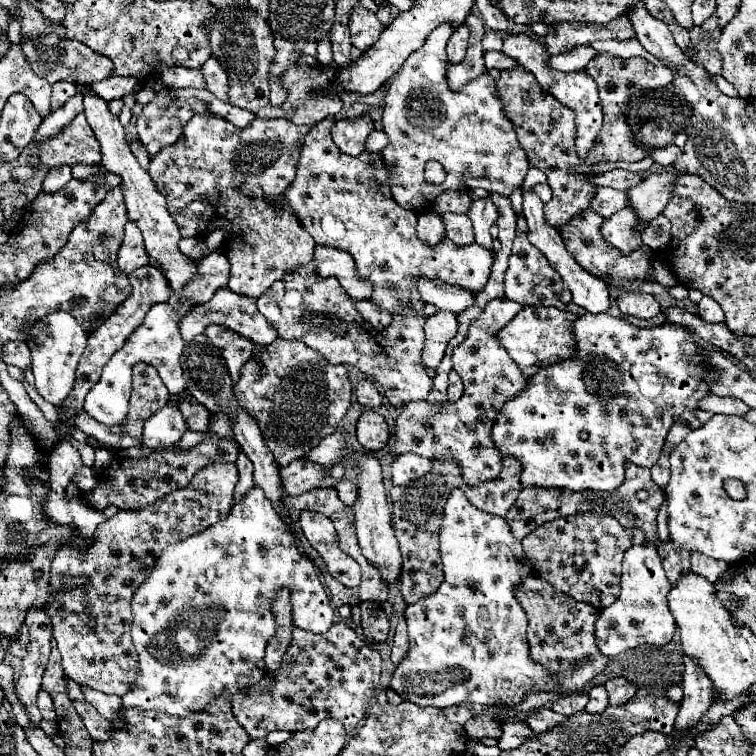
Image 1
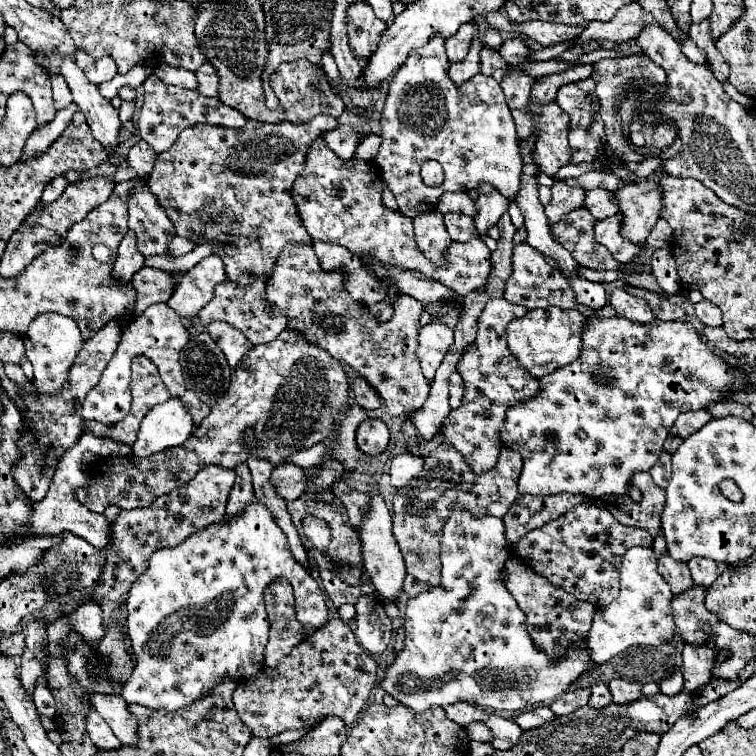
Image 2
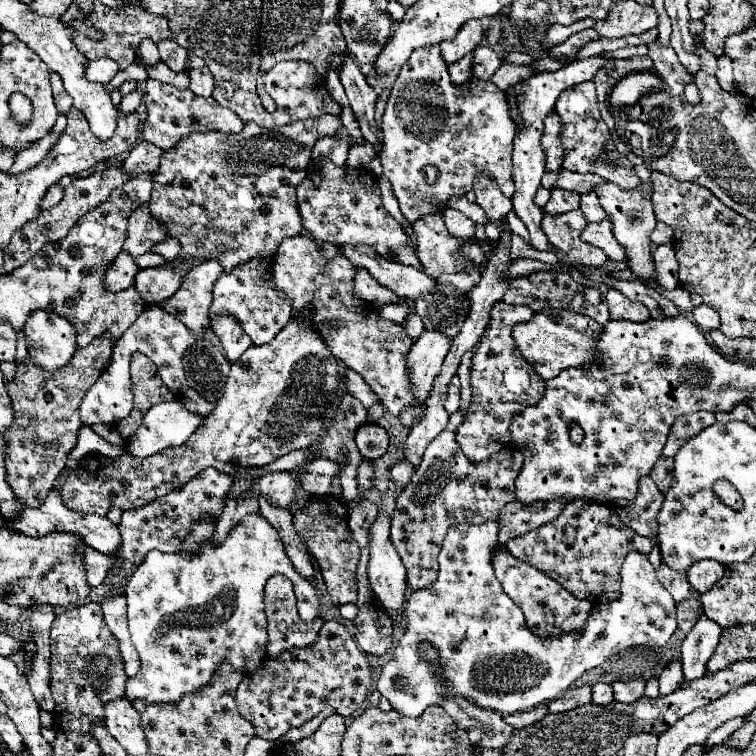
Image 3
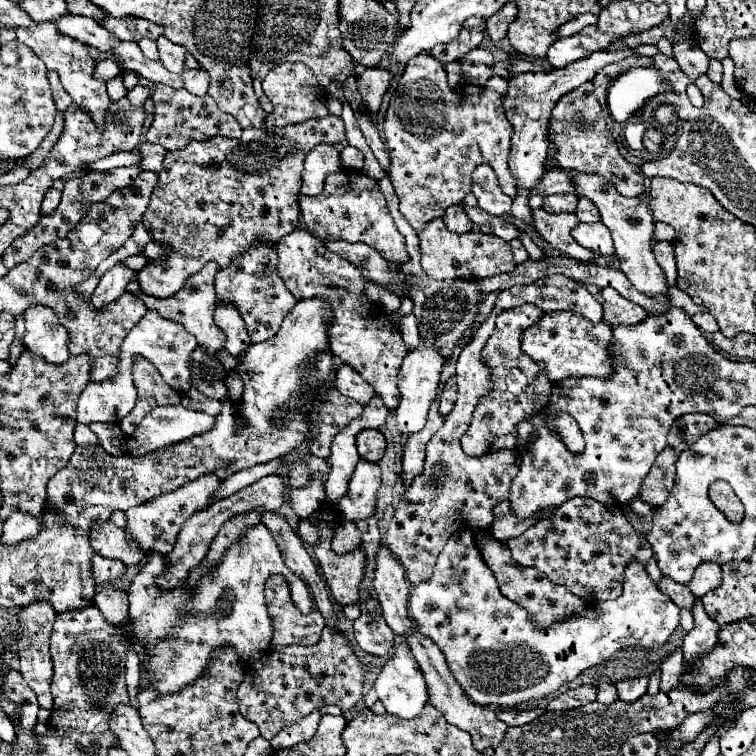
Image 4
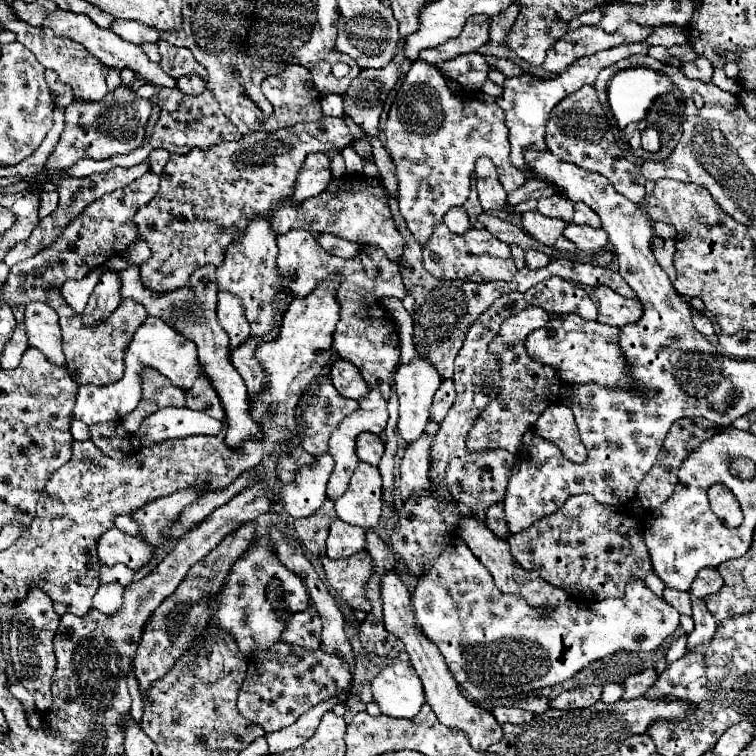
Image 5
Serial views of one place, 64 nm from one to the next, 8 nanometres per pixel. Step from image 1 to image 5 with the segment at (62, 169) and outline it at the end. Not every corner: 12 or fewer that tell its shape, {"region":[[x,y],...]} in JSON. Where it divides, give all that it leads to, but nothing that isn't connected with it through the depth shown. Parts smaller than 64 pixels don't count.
{"region":[[42,192],[40,218],[58,208],[58,192]]}

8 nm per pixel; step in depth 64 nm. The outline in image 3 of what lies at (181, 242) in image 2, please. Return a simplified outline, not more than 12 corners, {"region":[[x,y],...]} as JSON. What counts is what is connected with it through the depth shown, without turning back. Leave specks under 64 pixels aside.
{"region":[[168,238],[154,252],[168,260],[178,258],[182,246],[176,238]]}

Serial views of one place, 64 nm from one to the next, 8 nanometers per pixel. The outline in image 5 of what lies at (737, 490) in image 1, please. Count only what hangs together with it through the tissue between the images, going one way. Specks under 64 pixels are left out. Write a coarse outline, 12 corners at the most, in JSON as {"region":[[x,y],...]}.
{"region":[[724,486],[708,490],[712,512],[730,528],[742,524],[742,508]]}

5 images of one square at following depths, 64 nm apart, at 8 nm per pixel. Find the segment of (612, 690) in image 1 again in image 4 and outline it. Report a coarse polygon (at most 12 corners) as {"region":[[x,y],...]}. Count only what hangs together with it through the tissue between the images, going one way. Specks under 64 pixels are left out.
{"region":[[632,678],[616,684],[618,698],[636,702],[646,694],[648,678]]}

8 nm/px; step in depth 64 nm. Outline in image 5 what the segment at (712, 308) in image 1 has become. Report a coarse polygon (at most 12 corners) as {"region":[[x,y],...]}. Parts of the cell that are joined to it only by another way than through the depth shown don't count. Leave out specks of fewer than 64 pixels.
{"region":[[702,312],[692,314],[696,330],[704,336],[714,334],[714,322]]}

